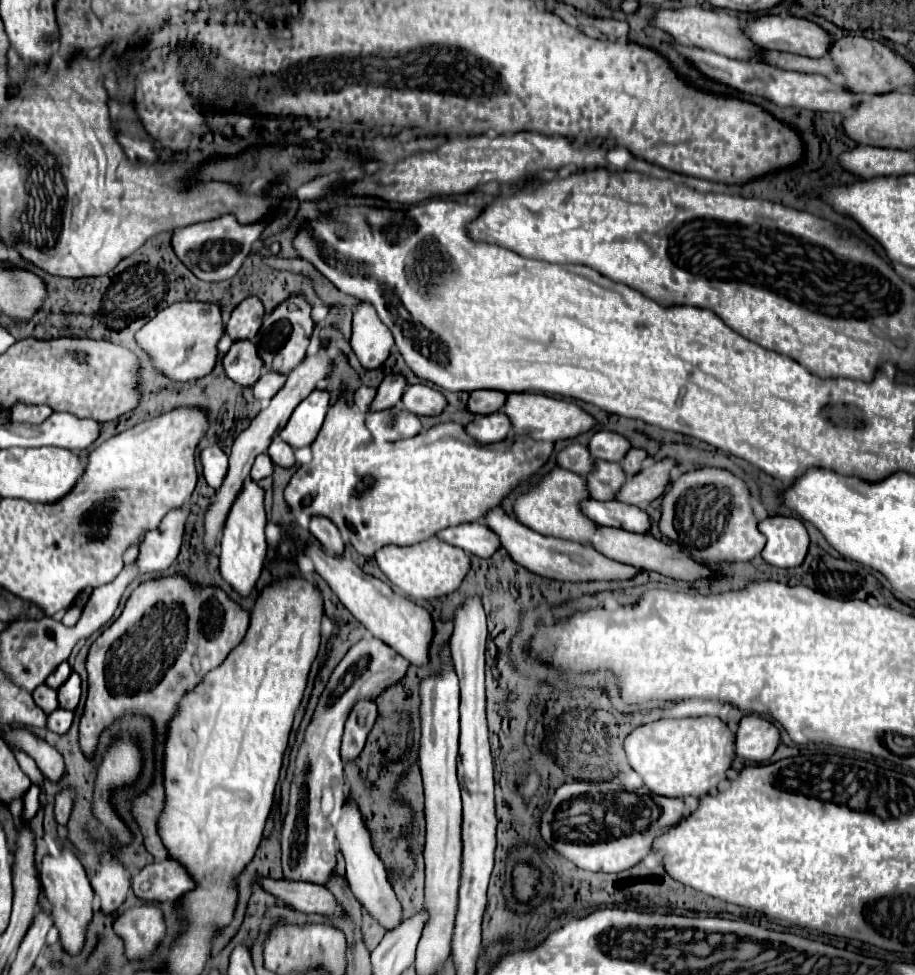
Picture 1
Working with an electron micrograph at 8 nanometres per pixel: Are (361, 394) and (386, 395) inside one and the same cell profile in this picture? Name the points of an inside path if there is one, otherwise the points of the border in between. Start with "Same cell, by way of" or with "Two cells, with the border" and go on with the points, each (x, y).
Two cells, with the border (371, 412), (370, 407), (376, 396), (376, 388)

